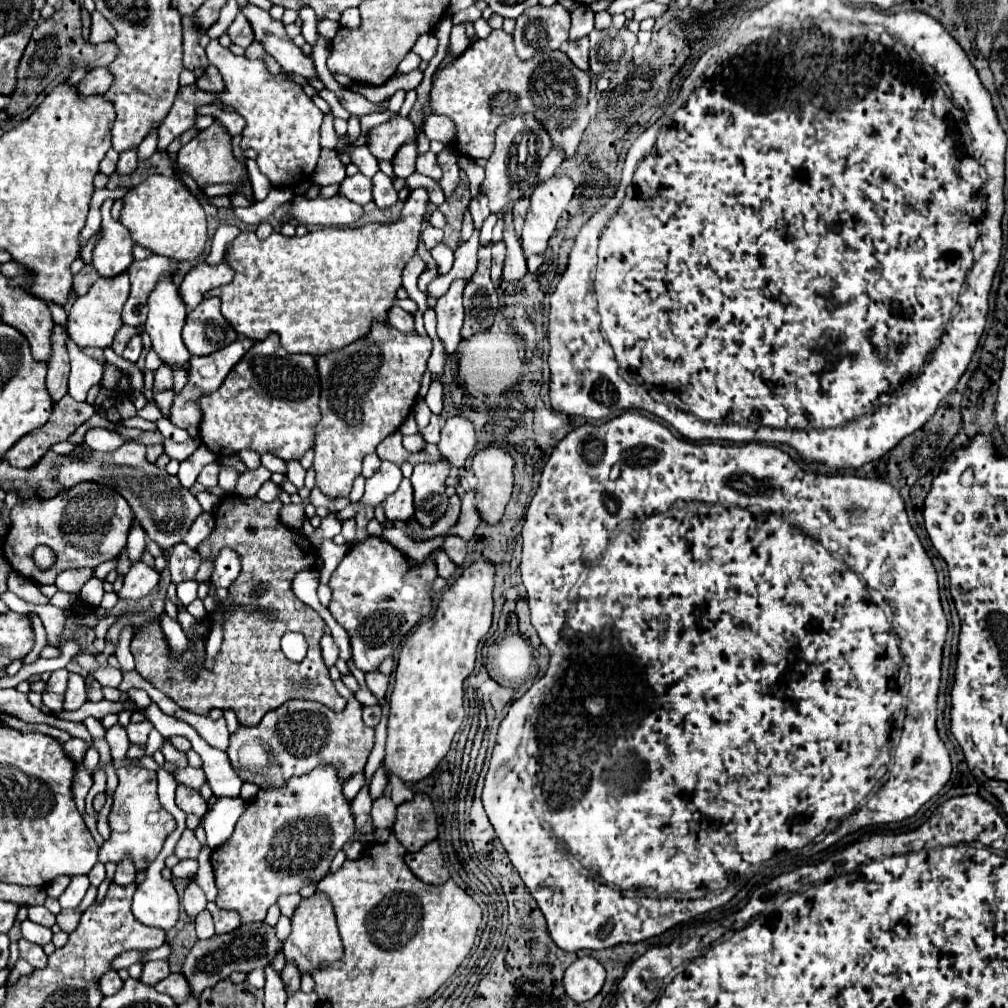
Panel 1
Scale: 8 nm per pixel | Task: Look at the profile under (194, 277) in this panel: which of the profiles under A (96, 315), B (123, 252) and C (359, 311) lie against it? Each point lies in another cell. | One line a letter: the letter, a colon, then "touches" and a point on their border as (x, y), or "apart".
A: apart
B: apart
C: touches (226, 283)

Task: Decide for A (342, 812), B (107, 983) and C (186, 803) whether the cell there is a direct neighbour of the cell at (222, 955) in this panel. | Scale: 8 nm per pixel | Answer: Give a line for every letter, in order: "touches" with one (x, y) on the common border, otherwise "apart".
A: touches (252, 921)
B: apart
C: apart

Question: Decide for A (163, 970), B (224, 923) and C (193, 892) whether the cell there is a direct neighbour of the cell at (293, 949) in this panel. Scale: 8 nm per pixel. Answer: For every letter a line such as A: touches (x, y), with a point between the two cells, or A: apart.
A: apart
B: apart
C: apart

